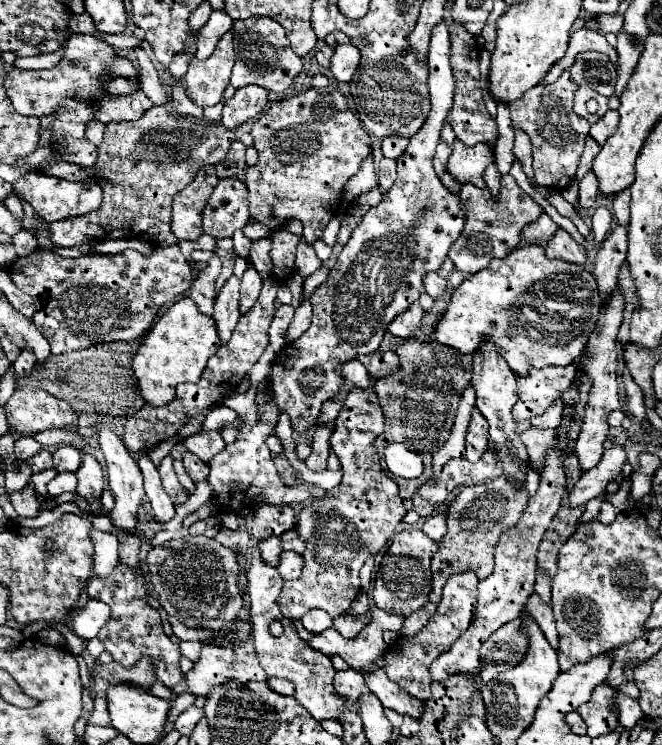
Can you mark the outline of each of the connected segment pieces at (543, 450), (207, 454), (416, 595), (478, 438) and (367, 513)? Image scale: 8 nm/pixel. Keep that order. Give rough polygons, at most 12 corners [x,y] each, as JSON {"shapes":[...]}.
{"shapes":[[[528,427],[520,439],[536,471],[556,441],[556,429]],[[200,431],[184,439],[190,453],[208,463],[226,447],[220,431]],[[418,529],[392,537],[372,599],[404,617],[428,603],[438,543]],[[472,409],[466,459],[478,461],[488,447],[488,421]],[[354,387],[330,447],[342,485],[308,503],[284,617],[342,615],[406,509],[380,467],[384,415]]]}

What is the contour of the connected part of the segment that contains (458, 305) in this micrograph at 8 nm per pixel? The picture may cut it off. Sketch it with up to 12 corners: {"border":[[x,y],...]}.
{"border":[[514,249],[450,295],[434,339],[488,335],[516,375],[574,363],[600,315],[582,265]]}

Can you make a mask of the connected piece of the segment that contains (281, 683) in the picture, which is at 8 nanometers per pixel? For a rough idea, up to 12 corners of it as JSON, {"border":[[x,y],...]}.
{"border":[[270,677],[270,685],[280,695],[294,695],[290,681]]}

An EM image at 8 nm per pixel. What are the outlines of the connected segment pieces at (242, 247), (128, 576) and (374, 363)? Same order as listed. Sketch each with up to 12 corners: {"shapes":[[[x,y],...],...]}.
{"shapes":[[[242,231],[232,235],[236,255],[246,259],[252,241]],[[120,561],[92,575],[88,599],[110,607],[98,639],[116,663],[150,657],[170,689],[180,649],[146,601],[144,573]],[[392,351],[358,357],[374,379],[394,375],[400,365]]]}

